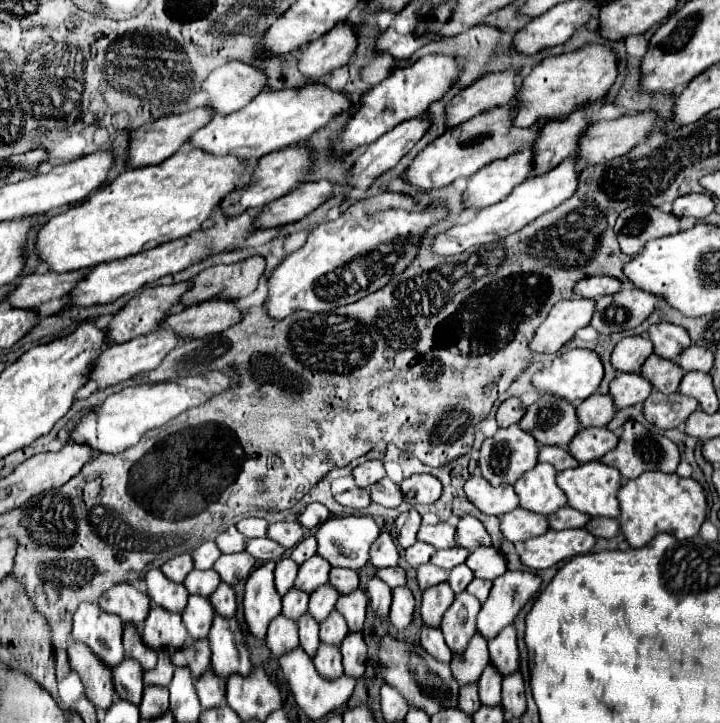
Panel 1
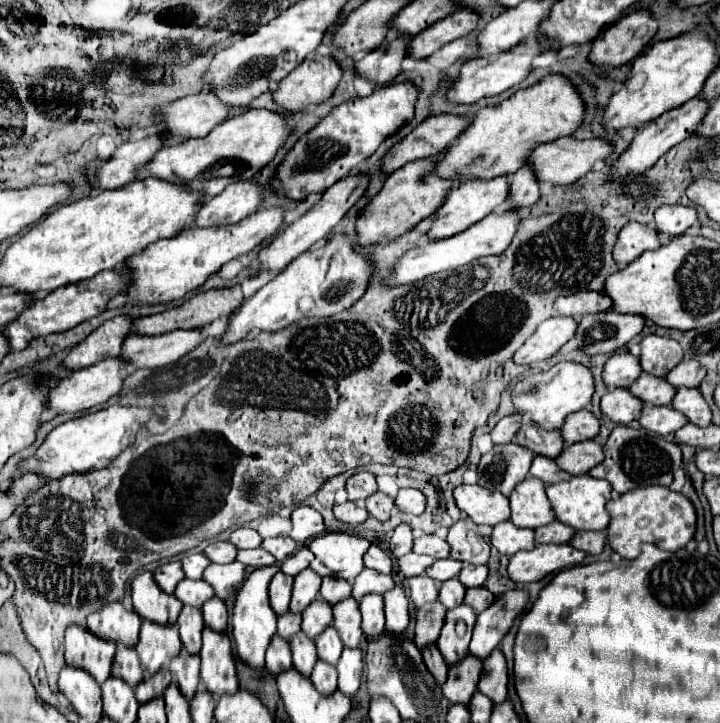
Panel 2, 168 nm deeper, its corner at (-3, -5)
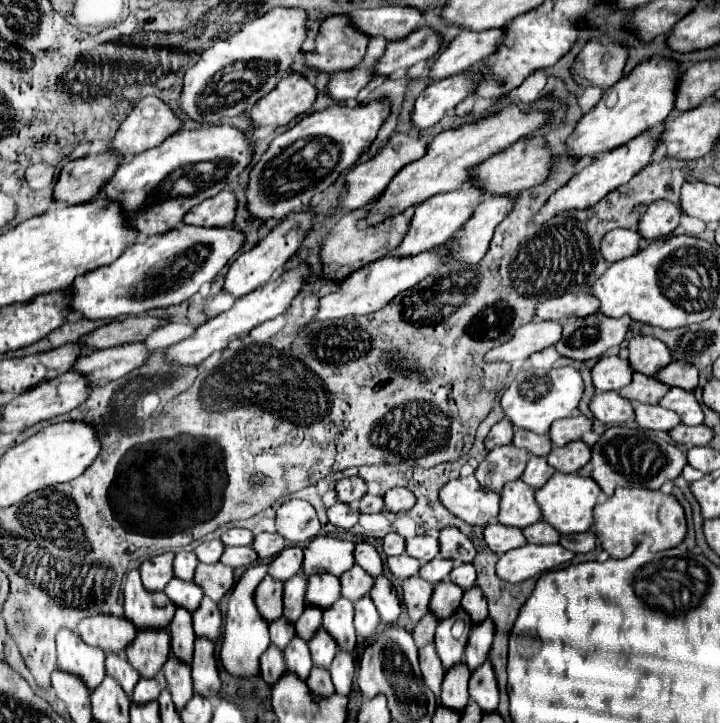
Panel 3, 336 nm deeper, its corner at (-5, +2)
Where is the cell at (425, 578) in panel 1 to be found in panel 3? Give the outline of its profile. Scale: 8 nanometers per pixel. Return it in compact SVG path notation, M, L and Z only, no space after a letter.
M412 576L402 582L402 598L412 622L418 622L428 612L428 602L432 598L432 592L434 586L422 580L420 576Z

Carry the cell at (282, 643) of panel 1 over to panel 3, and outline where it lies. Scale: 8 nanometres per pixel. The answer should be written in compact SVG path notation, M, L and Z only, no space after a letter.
M274 644L268 646L268 650L262 654L260 658L260 674L268 684L274 684L276 678L284 676L288 672L286 662L284 662L284 654L280 648L276 648Z

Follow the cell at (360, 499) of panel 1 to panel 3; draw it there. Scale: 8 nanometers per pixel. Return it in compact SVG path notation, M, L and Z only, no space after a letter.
M336 502L332 508L328 508L328 520L334 524L334 526L340 526L340 528L352 528L360 518L360 510L352 508L350 504L344 504L344 502Z

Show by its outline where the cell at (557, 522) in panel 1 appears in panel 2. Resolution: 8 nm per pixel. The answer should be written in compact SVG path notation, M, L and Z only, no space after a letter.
M552 521L544 527L538 527L534 529L534 535L536 535L536 543L566 543L572 535L574 535L574 529L570 529L568 525L562 525L560 521Z

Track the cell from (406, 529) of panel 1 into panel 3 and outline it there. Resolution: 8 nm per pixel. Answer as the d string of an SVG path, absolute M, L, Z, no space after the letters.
M390 532L384 536L384 552L388 556L404 554L404 550L406 550L406 540L398 532Z

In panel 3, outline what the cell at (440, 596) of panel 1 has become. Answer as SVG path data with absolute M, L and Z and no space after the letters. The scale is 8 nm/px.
M428 610L428 612L420 618L420 622L418 622L416 628L414 628L414 640L416 640L416 646L418 646L418 648L422 648L422 646L426 646L428 642L434 640L434 632L436 632L438 622L440 622L440 618L438 618L432 610Z

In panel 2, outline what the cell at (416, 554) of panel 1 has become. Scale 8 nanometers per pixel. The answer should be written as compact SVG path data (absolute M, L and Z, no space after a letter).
M408 553L404 557L400 557L396 561L398 565L398 571L410 579L410 577L416 577L416 575L422 575L426 571L426 567L430 567L434 563L432 557L426 557L426 555L416 555L416 553Z

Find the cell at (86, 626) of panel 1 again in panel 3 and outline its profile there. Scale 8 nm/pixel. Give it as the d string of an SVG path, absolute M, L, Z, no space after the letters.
M62 628L56 636L58 668L78 674L94 690L106 676L106 652L98 646L90 646L78 638L74 630Z

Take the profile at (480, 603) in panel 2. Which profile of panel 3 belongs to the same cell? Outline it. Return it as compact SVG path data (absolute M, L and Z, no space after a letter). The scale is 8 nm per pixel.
M472 586L470 590L464 592L462 598L462 608L472 616L472 622L482 622L482 618L488 616L488 602L478 586Z

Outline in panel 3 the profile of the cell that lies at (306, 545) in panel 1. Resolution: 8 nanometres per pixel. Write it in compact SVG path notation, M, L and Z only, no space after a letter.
M290 546L284 548L272 562L270 562L270 570L268 574L276 580L286 582L290 576L294 576L300 568L302 568L302 548L300 546Z

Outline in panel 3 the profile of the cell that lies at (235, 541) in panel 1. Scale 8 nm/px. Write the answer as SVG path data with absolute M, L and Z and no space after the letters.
M214 538L214 540L204 540L198 548L196 548L196 556L200 558L200 562L206 562L206 564L212 564L212 562L218 562L220 556L224 554L224 544Z

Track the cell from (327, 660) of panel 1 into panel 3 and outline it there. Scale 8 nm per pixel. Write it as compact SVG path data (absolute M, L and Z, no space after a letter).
M314 666L306 682L308 682L310 690L316 692L316 694L320 694L320 696L332 696L336 692L334 686L332 686L332 678L330 678L330 674L328 674L326 668Z

